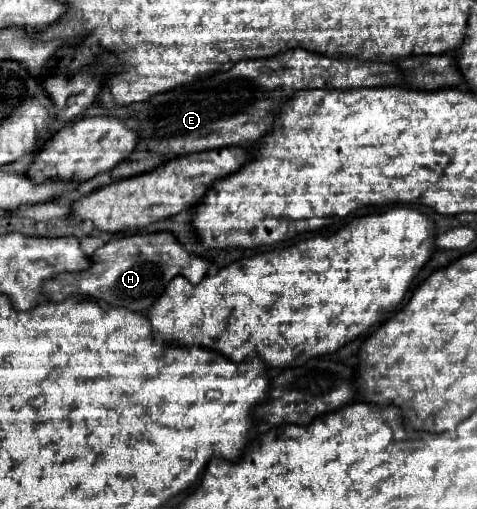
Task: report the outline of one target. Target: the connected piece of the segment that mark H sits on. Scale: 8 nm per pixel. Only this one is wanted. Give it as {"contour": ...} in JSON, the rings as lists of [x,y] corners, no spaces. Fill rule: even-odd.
{"contour":[[[159,231],[147,235],[127,235],[105,243],[93,255],[93,267],[79,273],[61,273],[59,277],[45,283],[45,297],[49,301],[63,301],[67,295],[87,295],[109,305],[127,307],[131,311],[147,313],[165,287],[177,275],[183,275],[193,285],[199,283],[211,265],[211,259],[187,253],[187,249],[177,241],[173,233]]]}

